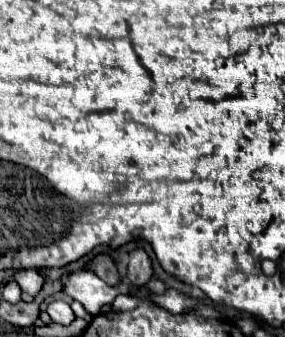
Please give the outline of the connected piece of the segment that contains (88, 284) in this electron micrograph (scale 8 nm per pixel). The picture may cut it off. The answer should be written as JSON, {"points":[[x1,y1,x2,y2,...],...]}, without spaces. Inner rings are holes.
{"points":[[80,270,68,274,62,292,78,300,88,314,96,316,104,304,112,304,118,294,128,294,130,288,132,284,126,278,118,286,108,286,92,270]]}

